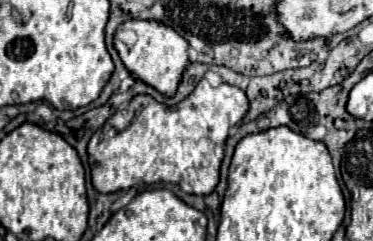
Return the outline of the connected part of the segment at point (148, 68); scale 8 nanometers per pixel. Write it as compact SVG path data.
M126 20L114 34L114 48L118 50L124 66L130 70L132 76L136 76L138 80L146 82L148 86L156 88L166 96L172 96L176 92L182 72L190 62L188 42L176 30L172 30L170 26L162 26L156 20Z

